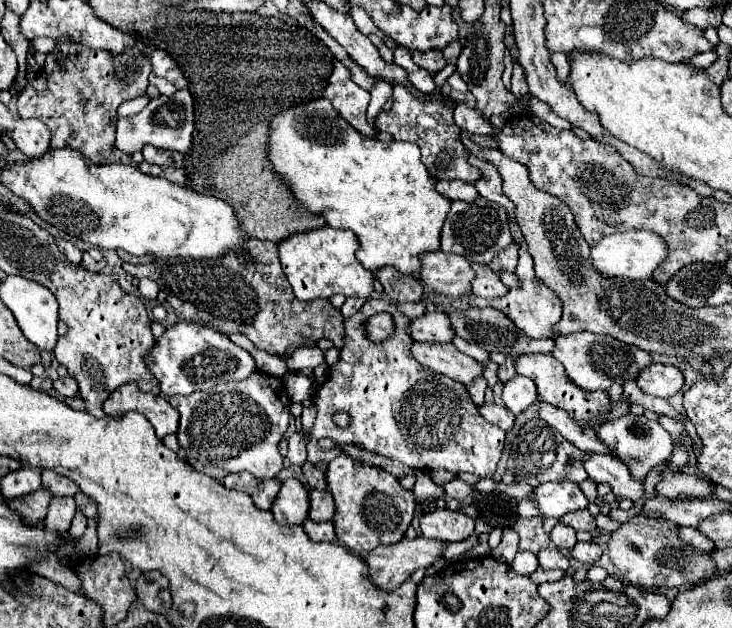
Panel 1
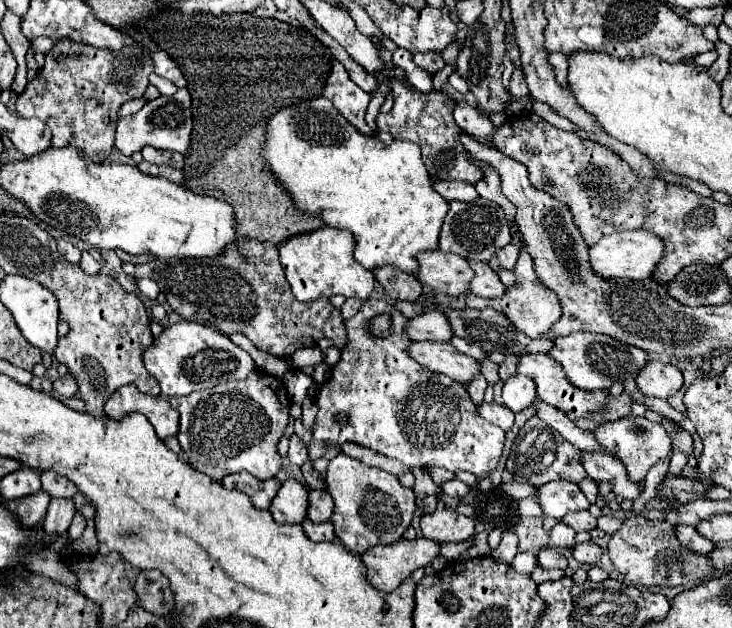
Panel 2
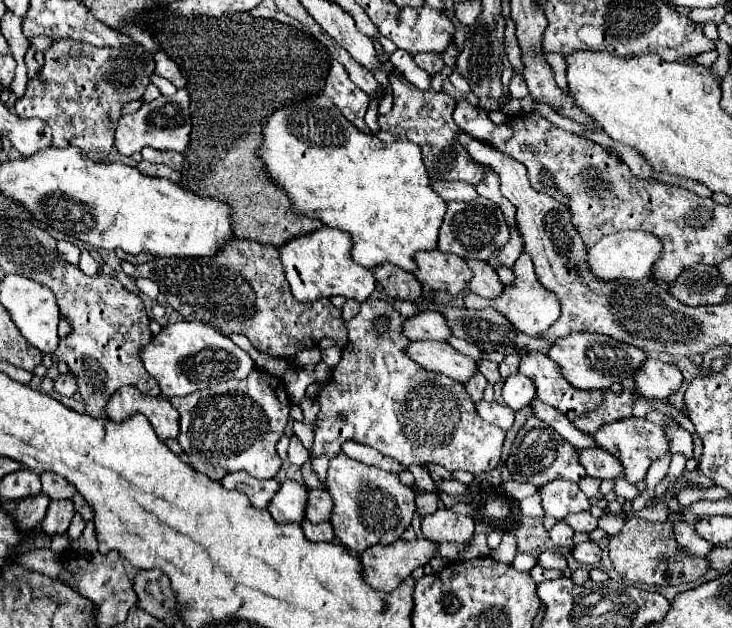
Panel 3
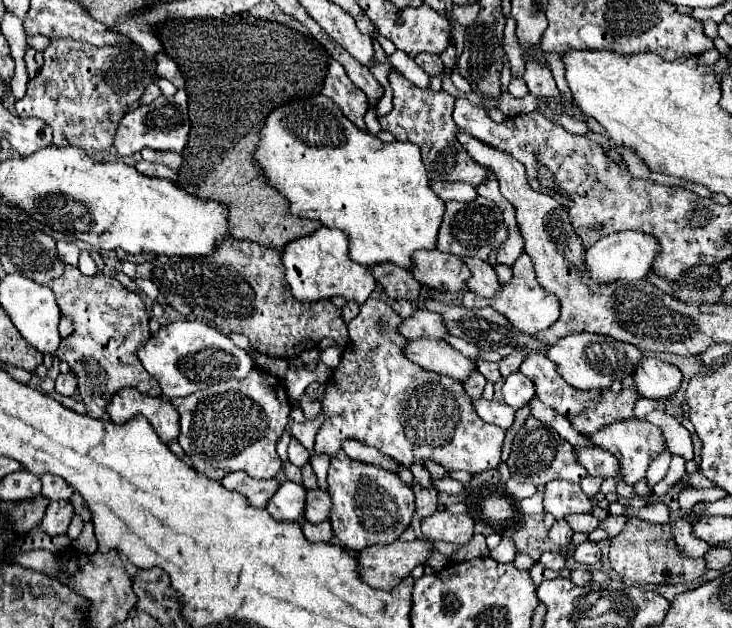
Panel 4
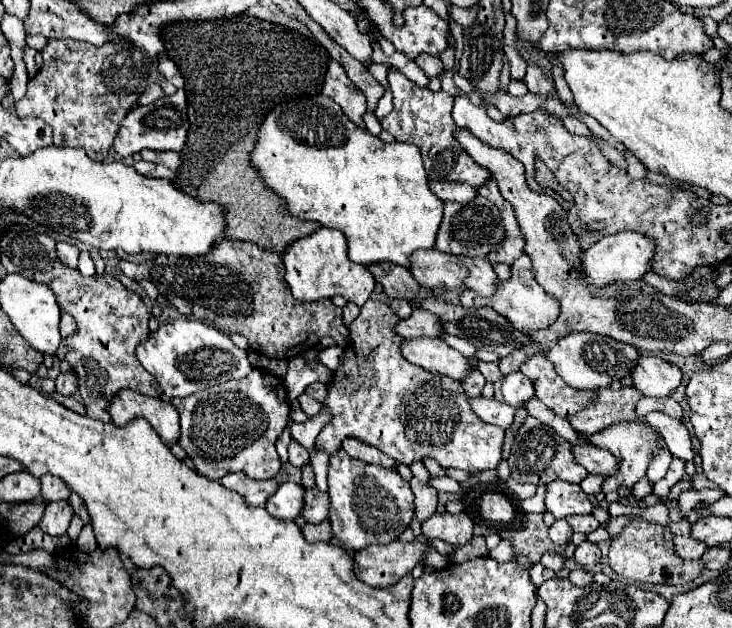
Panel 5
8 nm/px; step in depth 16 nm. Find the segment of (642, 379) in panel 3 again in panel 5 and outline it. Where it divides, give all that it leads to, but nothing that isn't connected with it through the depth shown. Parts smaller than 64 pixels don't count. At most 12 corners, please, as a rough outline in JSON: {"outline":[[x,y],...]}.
{"outline":[[642,356],[632,380],[640,394],[664,398],[680,386],[678,366]]}

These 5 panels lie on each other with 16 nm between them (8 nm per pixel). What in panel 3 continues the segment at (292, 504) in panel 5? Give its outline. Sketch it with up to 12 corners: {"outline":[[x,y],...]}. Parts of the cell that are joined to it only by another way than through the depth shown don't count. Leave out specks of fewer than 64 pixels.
{"outline":[[286,480],[268,512],[280,524],[300,524],[308,506],[306,486]]}

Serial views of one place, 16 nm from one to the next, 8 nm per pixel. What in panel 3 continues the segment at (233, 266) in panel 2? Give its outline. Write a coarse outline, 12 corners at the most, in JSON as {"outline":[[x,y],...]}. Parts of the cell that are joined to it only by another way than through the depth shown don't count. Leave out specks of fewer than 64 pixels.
{"outline":[[278,250],[122,262],[186,320],[286,358],[348,342],[328,298],[298,302]]}

